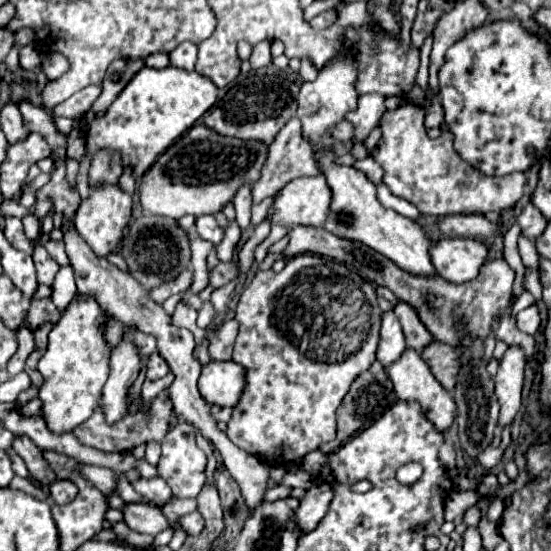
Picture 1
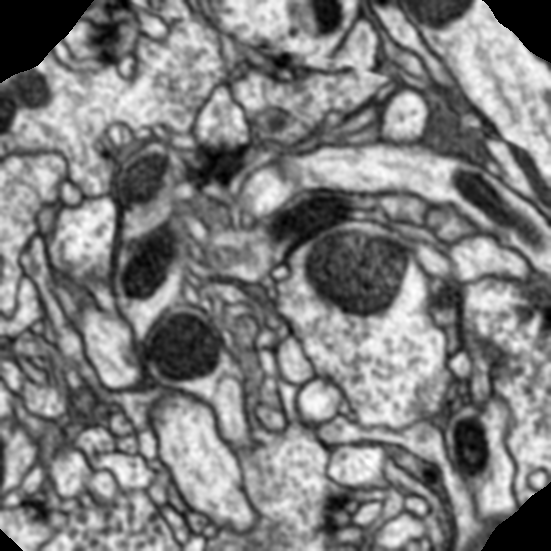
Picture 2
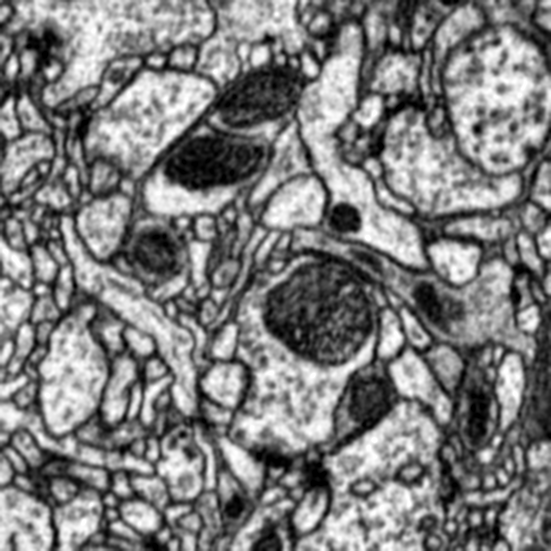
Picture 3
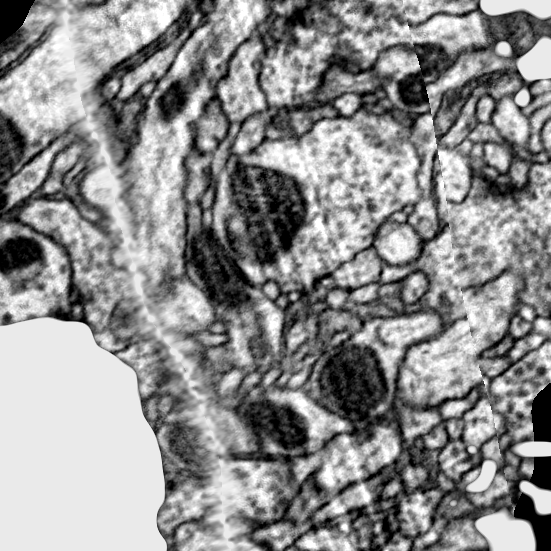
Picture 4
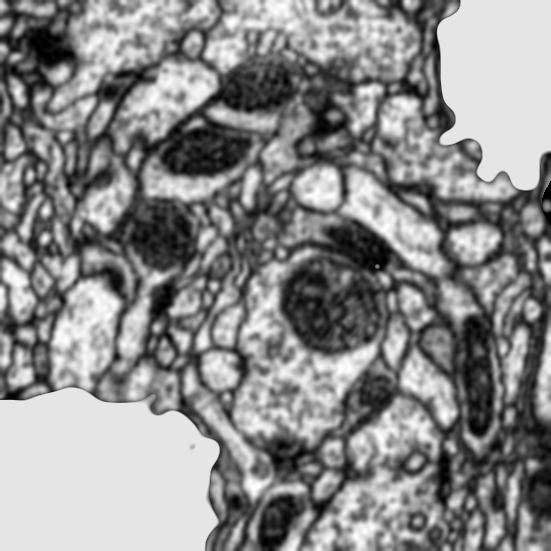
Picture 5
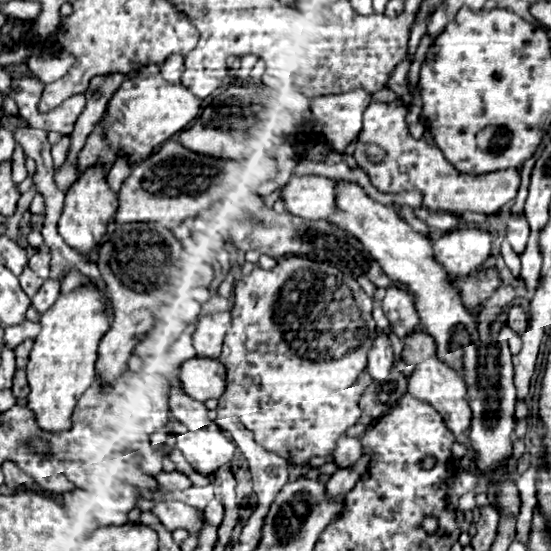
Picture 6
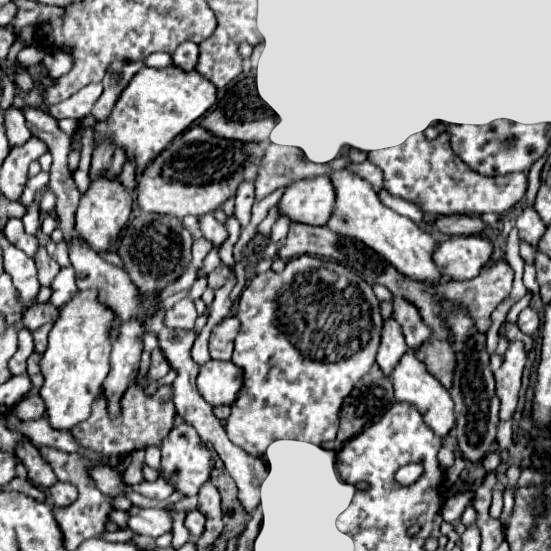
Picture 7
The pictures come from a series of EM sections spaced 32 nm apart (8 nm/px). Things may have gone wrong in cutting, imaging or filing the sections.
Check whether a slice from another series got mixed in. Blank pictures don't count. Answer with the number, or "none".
none

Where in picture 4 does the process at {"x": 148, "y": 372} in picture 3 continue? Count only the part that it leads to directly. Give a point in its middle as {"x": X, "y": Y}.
{"x": 414, "y": 285}

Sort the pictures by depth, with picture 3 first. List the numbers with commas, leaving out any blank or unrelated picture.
3, 1, 7, 5, 6, 2, 4

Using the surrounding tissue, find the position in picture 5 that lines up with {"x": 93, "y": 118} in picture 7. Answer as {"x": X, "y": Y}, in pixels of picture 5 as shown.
{"x": 88, "y": 130}

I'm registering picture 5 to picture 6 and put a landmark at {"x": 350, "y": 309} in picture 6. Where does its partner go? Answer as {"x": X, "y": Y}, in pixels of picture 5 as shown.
{"x": 365, "y": 300}

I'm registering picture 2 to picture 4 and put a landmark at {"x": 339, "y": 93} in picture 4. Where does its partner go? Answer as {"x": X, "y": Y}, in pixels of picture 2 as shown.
{"x": 471, "y": 356}

